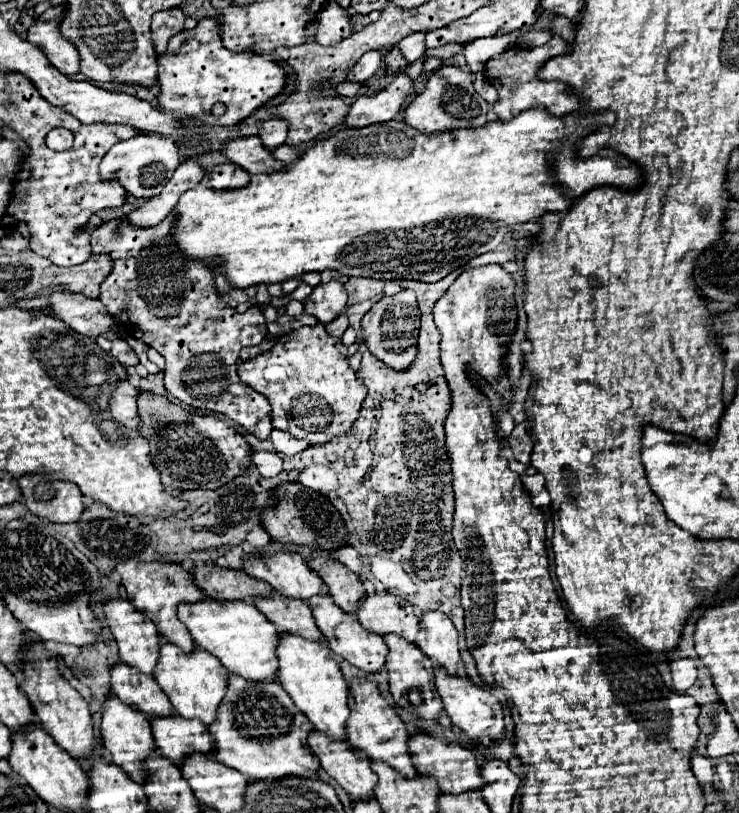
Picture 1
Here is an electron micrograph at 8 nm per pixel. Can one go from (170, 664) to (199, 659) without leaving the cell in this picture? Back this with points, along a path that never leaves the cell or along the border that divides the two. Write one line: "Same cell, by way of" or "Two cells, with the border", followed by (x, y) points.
Same cell, by way of (185, 664)

